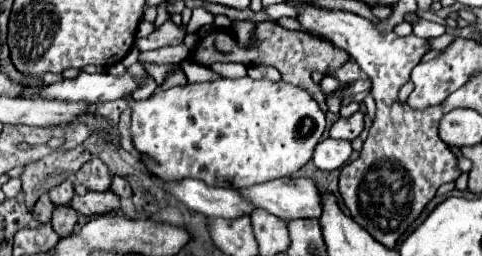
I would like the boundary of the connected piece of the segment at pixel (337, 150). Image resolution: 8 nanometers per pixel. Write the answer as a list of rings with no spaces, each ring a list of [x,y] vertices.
[[[327,138],[317,144],[315,154],[313,154],[313,162],[319,170],[337,170],[349,160],[351,154],[353,154],[351,142]]]

